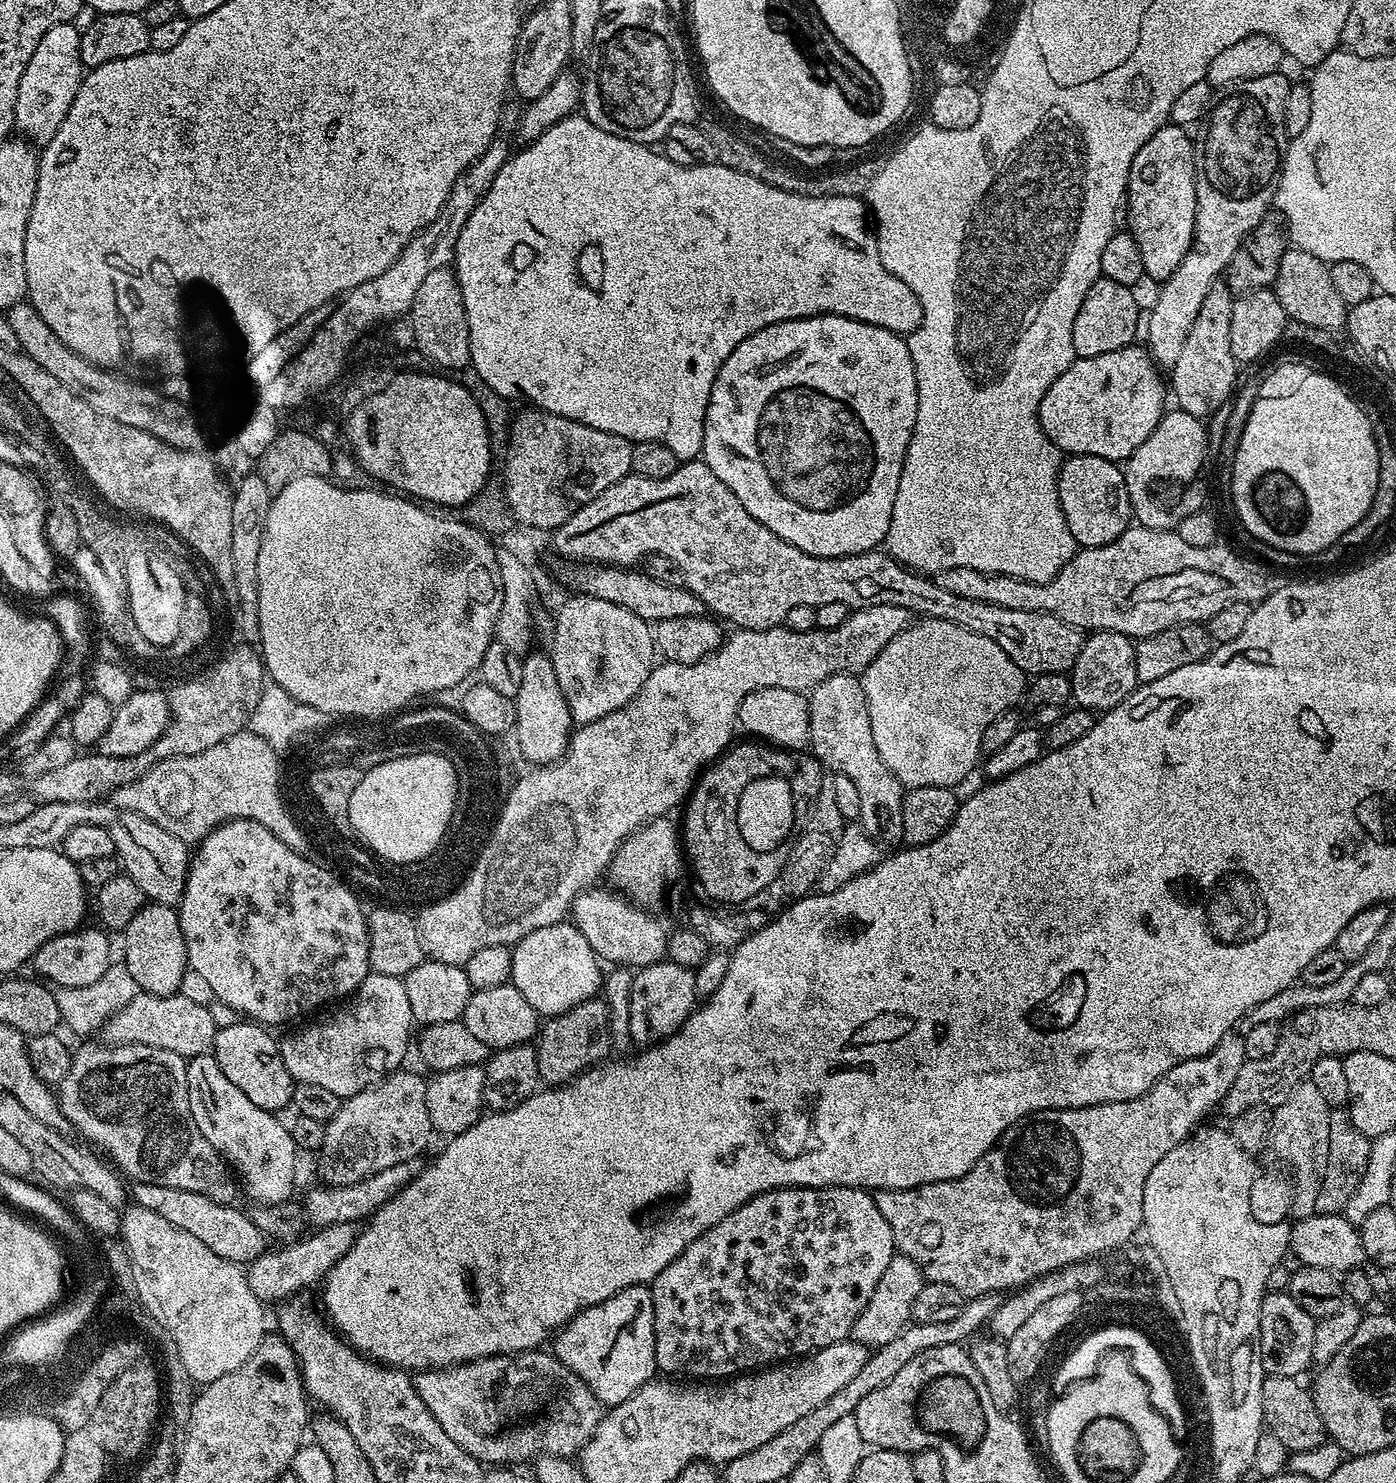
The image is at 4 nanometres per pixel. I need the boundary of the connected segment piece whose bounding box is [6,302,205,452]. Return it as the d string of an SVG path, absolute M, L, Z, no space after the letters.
M21 302L7 309L6 312L10 326L16 335L17 345L42 370L49 374L54 374L70 394L78 394L82 402L94 406L98 414L106 414L106 418L114 418L114 422L123 422L126 426L135 426L138 430L146 430L146 434L154 434L162 442L174 446L178 450L187 452L199 452L205 446L204 432L200 429L200 424L196 421L196 416L191 407L186 404L179 404L170 398L166 398L155 387L148 384L139 384L136 380L127 380L127 375L117 374L112 370L99 368L96 364L91 364L88 360L82 359L78 354L74 354L56 334L42 322L38 310L27 302Z

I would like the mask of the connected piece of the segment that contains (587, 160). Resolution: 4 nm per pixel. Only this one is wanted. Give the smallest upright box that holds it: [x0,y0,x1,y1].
[454,114,922,462]

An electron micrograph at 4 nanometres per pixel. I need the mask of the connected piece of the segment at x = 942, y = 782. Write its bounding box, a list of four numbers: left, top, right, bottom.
[862,619,1026,789]

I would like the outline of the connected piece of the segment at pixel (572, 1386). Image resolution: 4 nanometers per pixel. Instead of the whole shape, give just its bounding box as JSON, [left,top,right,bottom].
[414,1350,606,1466]

